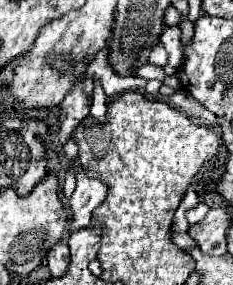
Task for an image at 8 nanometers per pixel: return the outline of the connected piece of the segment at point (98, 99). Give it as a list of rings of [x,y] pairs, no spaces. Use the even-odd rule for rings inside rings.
[[[100,84],[94,86],[94,102],[90,106],[90,116],[96,118],[96,120],[104,120],[106,118],[106,94],[102,90]]]

